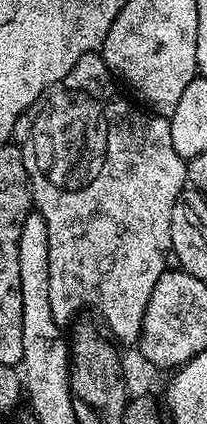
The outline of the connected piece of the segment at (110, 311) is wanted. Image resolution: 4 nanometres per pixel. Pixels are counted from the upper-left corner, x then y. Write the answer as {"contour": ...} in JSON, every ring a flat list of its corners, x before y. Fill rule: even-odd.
{"contour":[[93,53,78,57,78,65,74,65,74,69,70,69,70,73,62,77,62,81,54,81,54,85,46,88,21,115,18,124,19,135,21,134,18,146,22,153,22,161,26,165,28,182,32,185,32,201,35,210,39,211,46,221,46,233,50,237,48,292,50,293,50,313,54,315,54,321,61,325,68,325,77,318,75,315,83,307,96,307,97,313,108,322,106,331,113,340,125,339,126,342,135,344,140,338,142,317,146,313,150,293,154,293,154,285,158,277,162,277,166,270,164,262,166,255,172,249,170,213,174,209,174,201,178,201,178,197,185,190,188,178,184,168,186,160,174,149,174,141,170,138,168,119,155,113,143,115,138,108,132,107,131,101,116,88,115,82,117,83,117,80,113,72,109,71,104,64,103,54]]}

